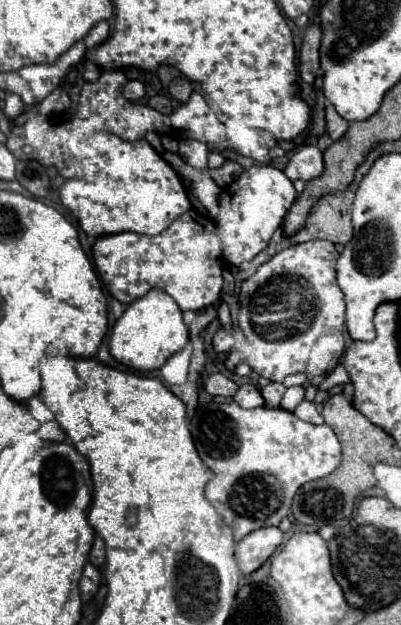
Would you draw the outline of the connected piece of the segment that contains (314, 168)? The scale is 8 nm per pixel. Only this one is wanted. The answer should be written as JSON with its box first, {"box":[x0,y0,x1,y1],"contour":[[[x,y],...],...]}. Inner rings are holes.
{"box":[283,146,323,182],"contour":[[[303,146],[289,158],[283,172],[289,180],[305,180],[307,182],[307,180],[319,176],[321,170],[323,170],[321,152],[315,146]]]}

